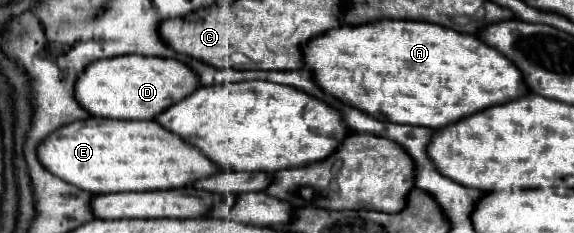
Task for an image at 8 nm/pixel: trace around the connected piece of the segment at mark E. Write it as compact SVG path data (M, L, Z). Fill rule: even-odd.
M92 116L72 122L50 134L38 148L38 156L52 174L92 194L184 188L196 178L220 172L198 148L164 130L156 120L104 120Z

